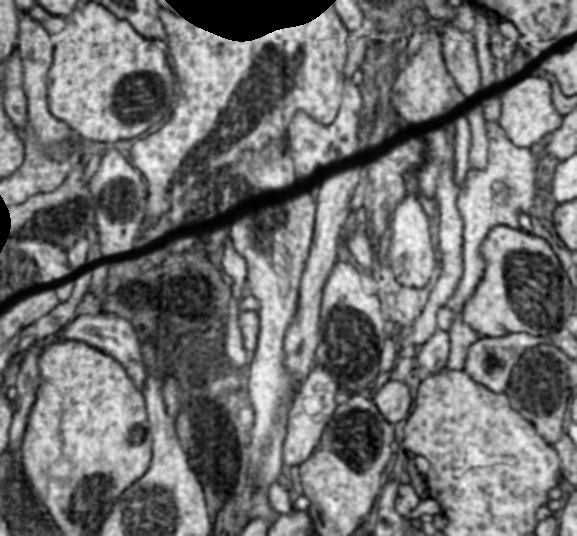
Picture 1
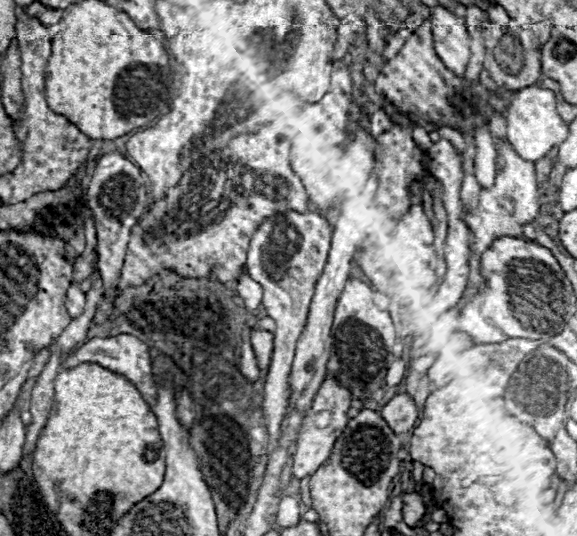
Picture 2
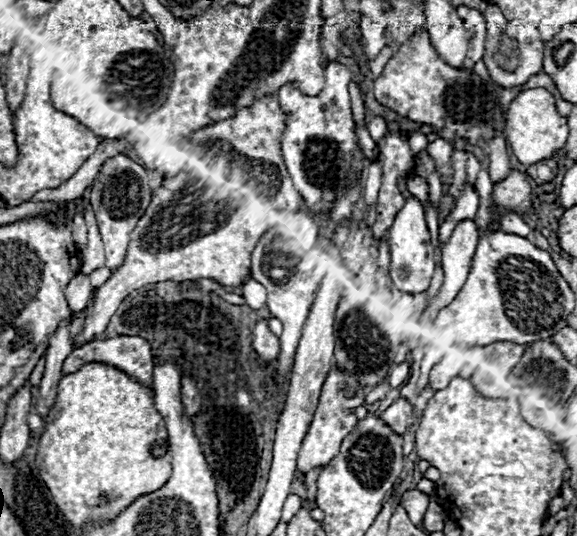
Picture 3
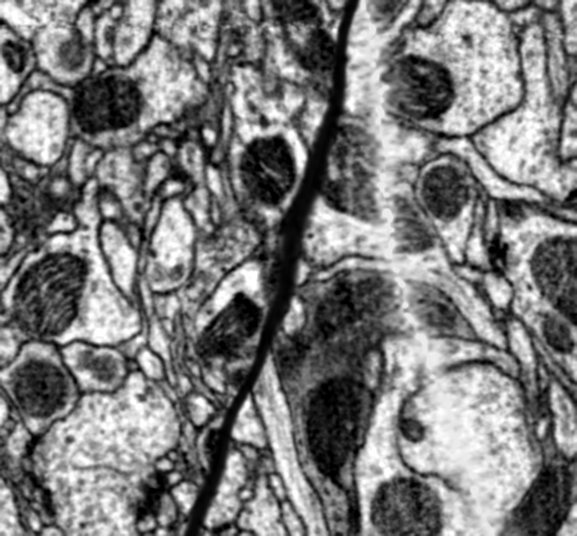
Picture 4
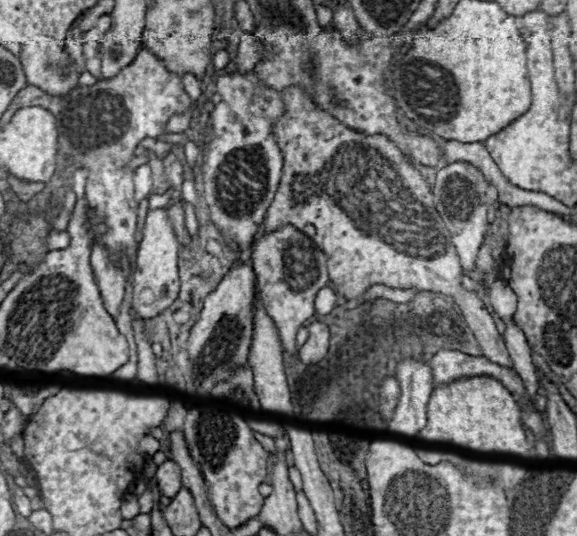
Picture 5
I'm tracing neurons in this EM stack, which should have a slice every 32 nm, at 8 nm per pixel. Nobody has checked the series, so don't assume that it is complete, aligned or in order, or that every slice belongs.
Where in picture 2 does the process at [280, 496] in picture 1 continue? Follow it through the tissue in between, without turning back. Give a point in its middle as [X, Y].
[290, 510]

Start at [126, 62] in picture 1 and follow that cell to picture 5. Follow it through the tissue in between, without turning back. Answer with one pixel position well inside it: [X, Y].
[465, 79]

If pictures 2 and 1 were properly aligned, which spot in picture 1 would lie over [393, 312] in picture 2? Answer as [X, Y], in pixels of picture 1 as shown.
[380, 296]

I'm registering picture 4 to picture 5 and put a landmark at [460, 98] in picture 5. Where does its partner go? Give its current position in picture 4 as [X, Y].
[449, 93]

